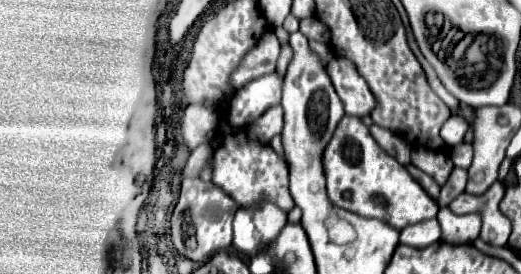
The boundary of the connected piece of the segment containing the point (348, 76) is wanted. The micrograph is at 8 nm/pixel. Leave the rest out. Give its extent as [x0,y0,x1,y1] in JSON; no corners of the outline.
[325,58,375,116]

